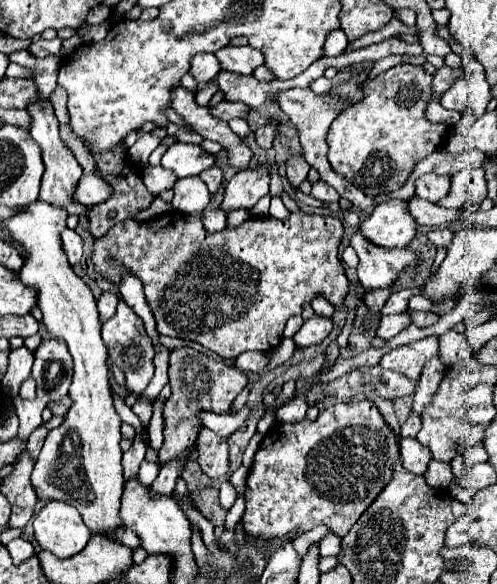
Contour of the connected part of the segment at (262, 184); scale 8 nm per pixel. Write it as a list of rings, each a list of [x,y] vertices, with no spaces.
[[[267,165],[239,171],[225,187],[225,199],[221,209],[229,213],[231,209],[247,209],[255,205],[261,197],[269,195],[269,179],[271,169]]]

